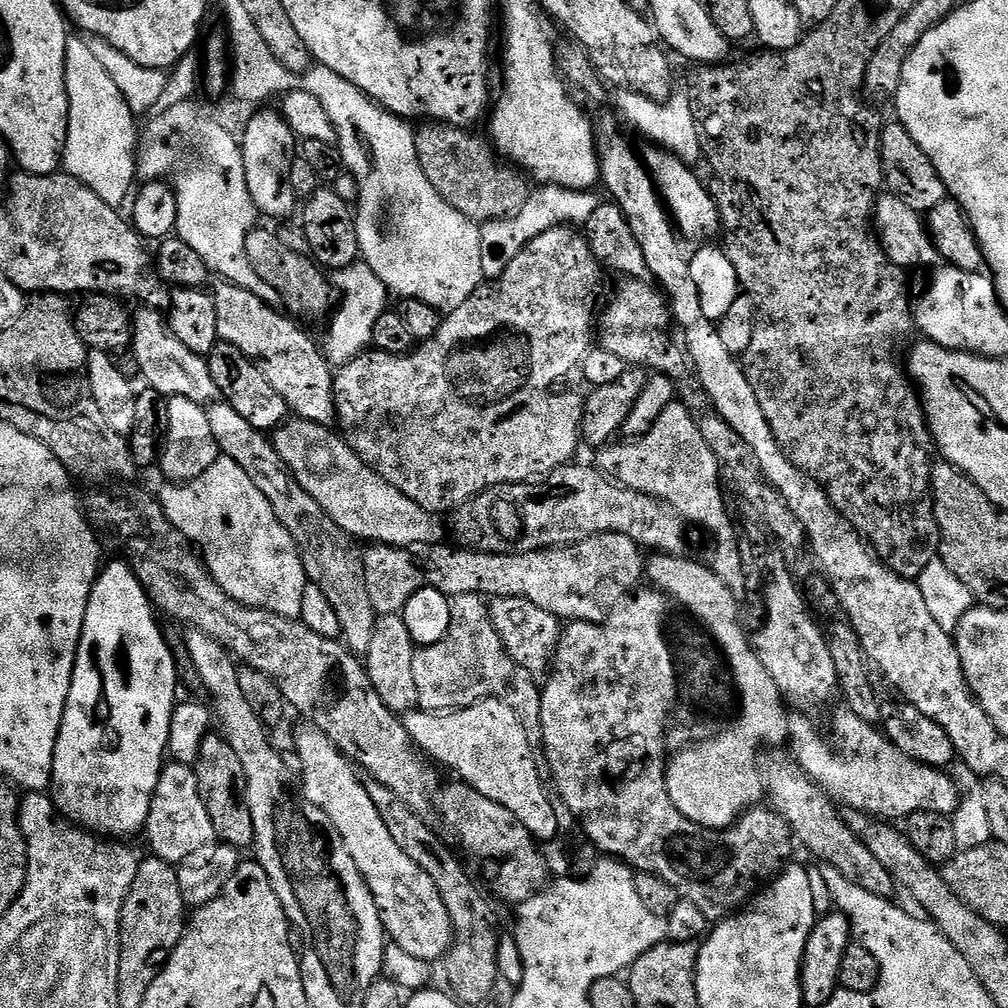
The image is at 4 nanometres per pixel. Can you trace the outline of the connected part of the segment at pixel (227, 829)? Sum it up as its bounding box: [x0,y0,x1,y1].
[194,734,256,850]

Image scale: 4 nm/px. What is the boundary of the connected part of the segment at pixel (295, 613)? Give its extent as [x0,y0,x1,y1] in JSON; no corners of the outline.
[158,455,306,617]

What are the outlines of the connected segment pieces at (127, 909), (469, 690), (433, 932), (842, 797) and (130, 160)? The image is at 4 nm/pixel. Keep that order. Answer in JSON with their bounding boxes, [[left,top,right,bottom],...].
[[120,854,186,994],[414,596,542,726],[296,722,452,962],[787,710,961,822],[62,39,138,209]]

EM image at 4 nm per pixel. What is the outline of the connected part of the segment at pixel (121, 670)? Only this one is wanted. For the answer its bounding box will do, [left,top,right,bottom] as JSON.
[50,559,178,838]

